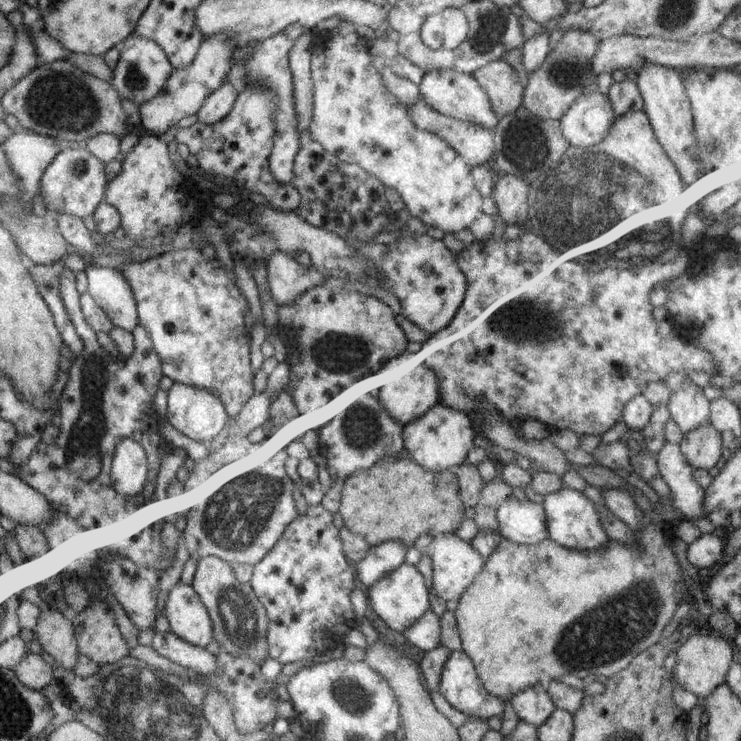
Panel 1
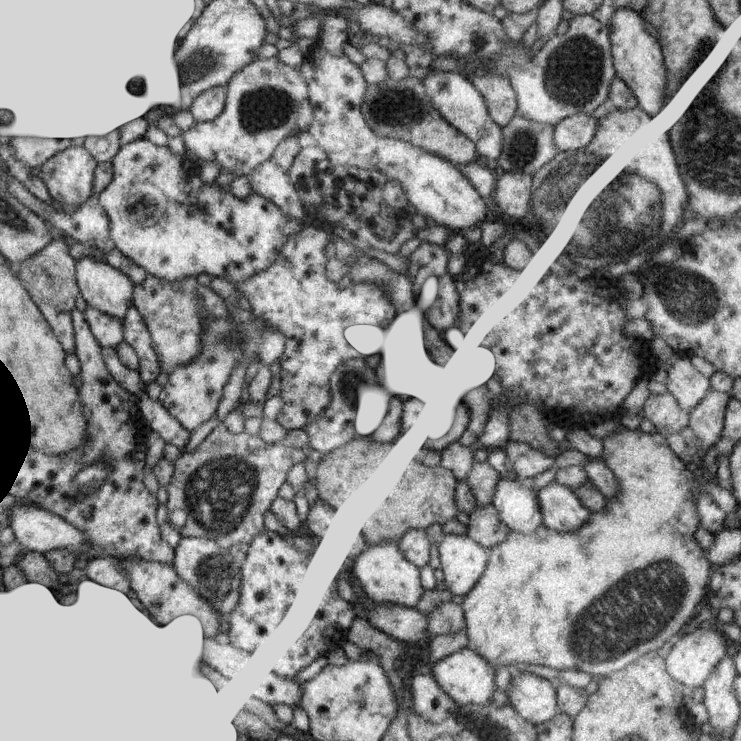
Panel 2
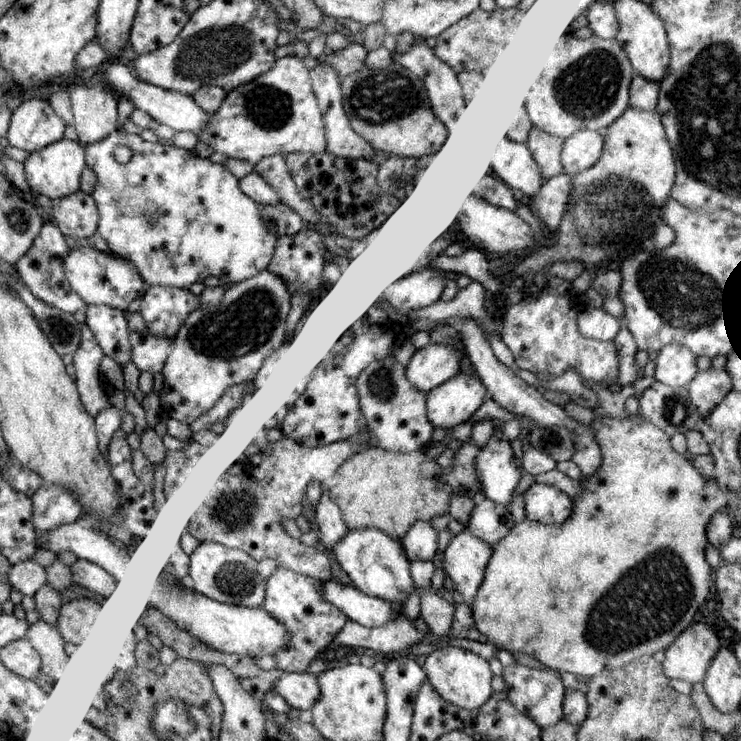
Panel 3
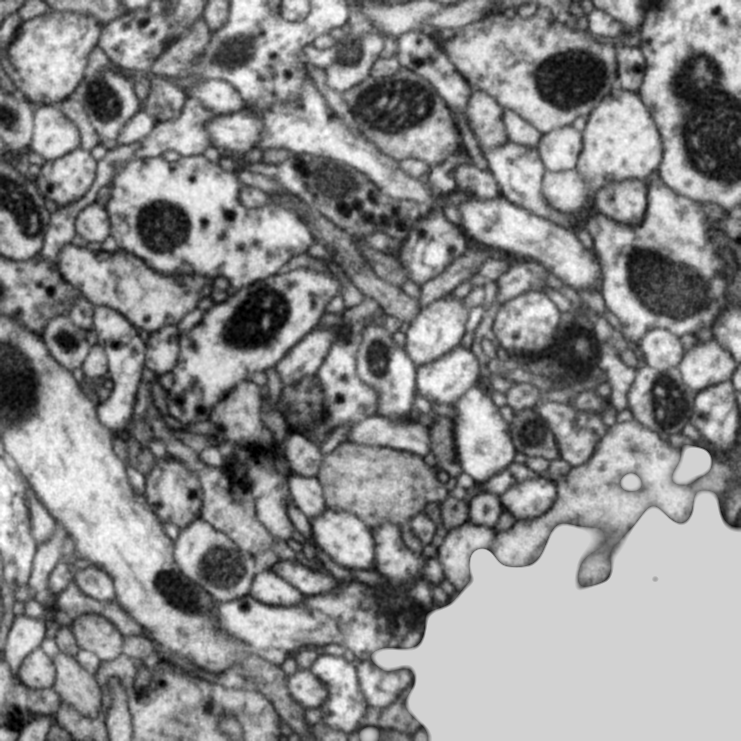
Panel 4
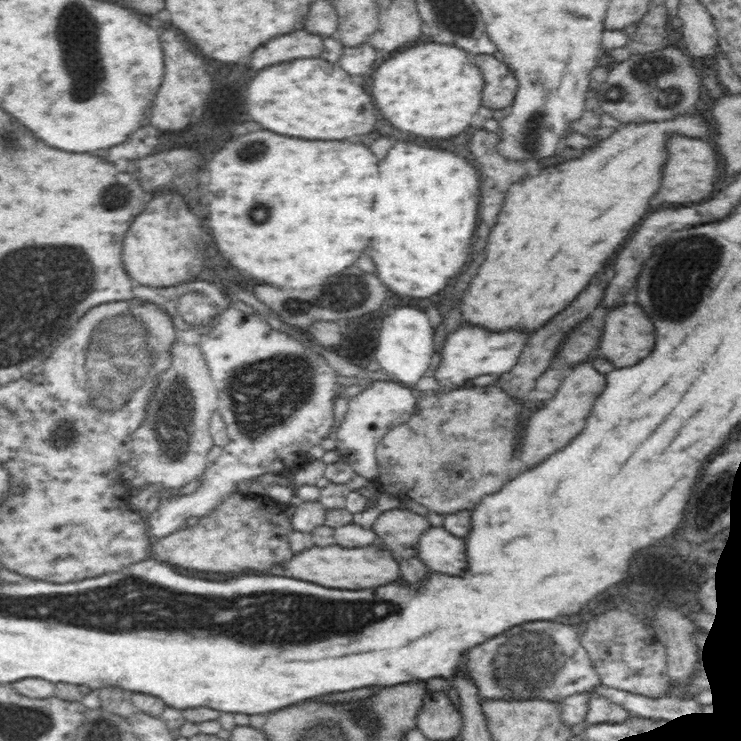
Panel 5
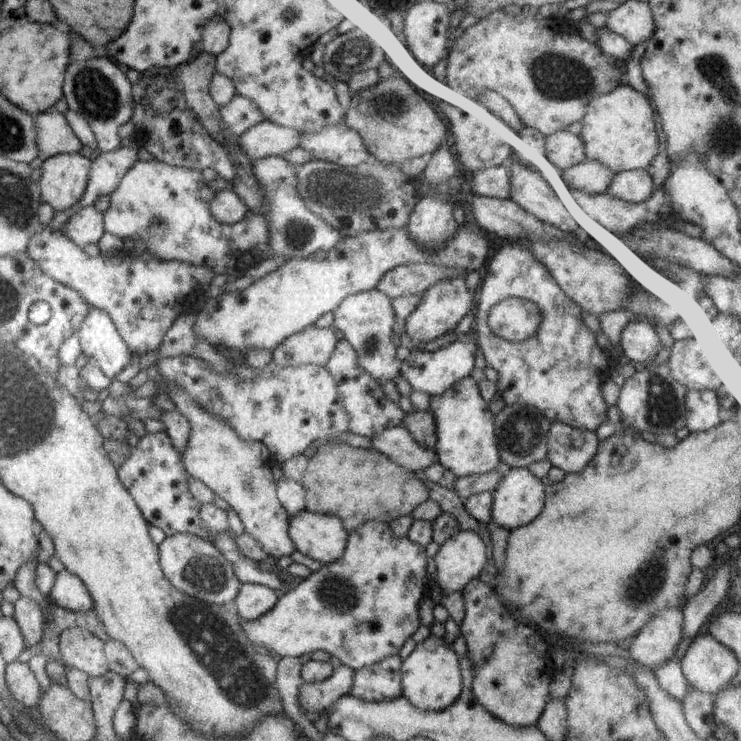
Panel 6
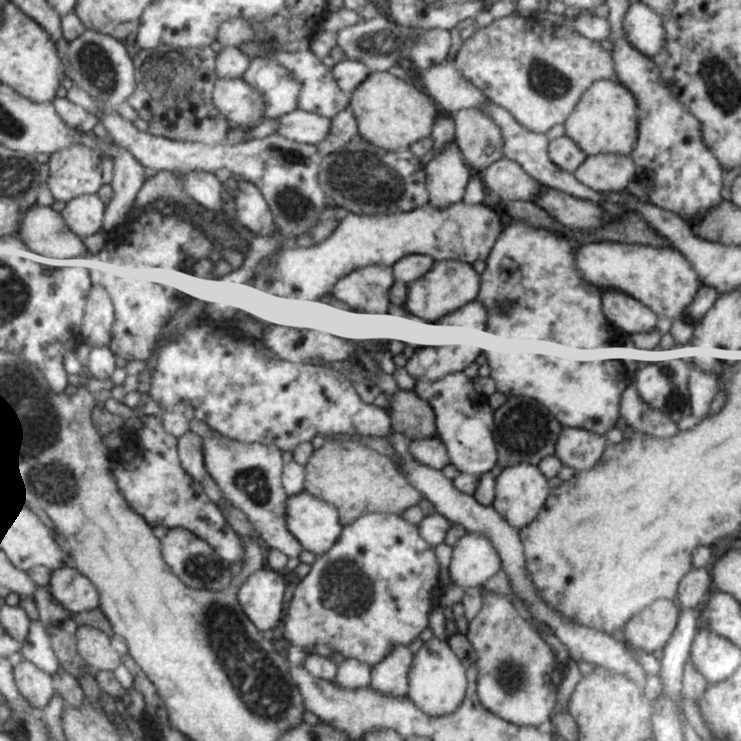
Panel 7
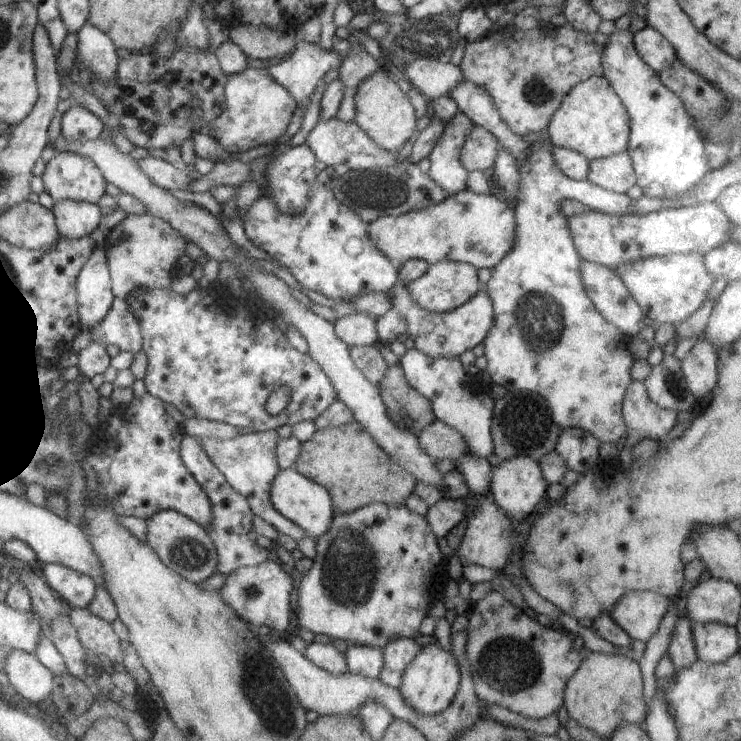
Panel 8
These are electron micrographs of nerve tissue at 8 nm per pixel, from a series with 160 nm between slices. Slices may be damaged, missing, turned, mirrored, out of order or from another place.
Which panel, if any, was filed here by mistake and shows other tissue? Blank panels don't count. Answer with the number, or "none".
5

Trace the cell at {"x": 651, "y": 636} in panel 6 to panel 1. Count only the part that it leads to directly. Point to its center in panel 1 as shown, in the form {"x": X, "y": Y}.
{"x": 702, "y": 663}

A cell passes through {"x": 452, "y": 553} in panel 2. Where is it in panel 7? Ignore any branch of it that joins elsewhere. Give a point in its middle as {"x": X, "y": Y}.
{"x": 474, "y": 561}

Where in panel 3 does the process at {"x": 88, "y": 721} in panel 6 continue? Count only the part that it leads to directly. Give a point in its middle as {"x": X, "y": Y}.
{"x": 48, "y": 641}

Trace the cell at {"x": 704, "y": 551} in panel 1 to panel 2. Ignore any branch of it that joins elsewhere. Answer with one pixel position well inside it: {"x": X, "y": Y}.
{"x": 729, "y": 544}

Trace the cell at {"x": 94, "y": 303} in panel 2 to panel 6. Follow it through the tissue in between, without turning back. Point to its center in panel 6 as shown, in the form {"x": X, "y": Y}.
{"x": 143, "y": 297}

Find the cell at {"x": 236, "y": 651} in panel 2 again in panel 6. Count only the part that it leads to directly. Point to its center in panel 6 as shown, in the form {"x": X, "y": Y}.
{"x": 316, "y": 699}

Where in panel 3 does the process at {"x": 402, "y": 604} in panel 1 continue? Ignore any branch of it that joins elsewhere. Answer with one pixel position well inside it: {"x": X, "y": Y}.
{"x": 380, "y": 567}

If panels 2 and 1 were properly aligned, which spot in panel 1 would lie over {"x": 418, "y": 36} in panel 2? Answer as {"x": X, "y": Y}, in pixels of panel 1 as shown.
{"x": 415, "y": 30}

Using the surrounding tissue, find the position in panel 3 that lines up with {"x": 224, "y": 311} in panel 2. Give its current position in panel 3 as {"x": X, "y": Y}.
{"x": 220, "y": 310}

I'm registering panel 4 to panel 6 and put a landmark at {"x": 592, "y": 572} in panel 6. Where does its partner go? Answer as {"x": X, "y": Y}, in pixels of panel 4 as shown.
{"x": 598, "y": 566}

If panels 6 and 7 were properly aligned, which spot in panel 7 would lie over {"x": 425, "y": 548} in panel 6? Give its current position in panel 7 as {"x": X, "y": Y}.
{"x": 432, "y": 548}

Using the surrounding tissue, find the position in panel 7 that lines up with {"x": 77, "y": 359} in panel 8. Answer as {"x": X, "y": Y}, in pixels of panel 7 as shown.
{"x": 76, "y": 365}

